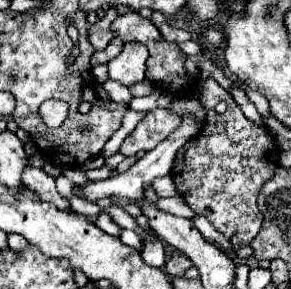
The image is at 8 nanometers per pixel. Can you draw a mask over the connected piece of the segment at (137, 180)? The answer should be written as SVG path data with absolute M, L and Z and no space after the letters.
M184 117L180 129L176 129L176 133L172 133L172 137L164 139L160 145L156 145L152 151L148 151L148 153L146 153L142 159L138 159L126 173L118 173L118 175L114 175L114 177L104 179L104 181L92 181L92 183L84 185L84 187L82 187L82 197L88 199L88 201L100 199L100 197L126 197L126 199L130 199L130 201L136 203L136 205L144 203L144 201L146 201L146 187L152 185L152 181L154 181L156 177L164 177L164 175L170 173L178 149L180 149L184 143L188 143L188 139L192 139L192 137L200 131L200 127L202 127L202 123L196 121L194 117Z

